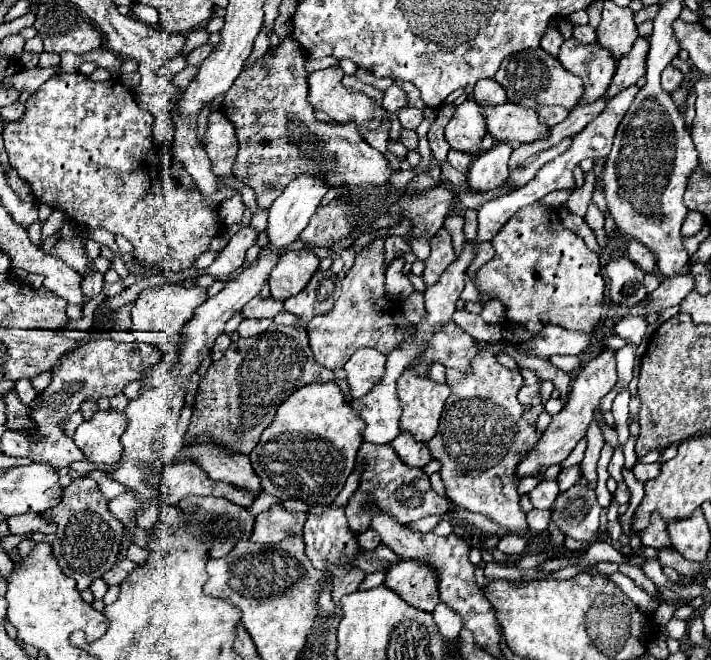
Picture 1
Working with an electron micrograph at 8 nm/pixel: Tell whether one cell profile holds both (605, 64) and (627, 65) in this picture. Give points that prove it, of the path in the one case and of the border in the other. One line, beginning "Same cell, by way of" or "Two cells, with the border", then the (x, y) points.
Two cells, with the border (605, 97), (605, 93), (607, 92), (607, 89), (610, 87), (610, 82), (612, 81), (612, 78), (614, 77), (617, 68), (617, 59)

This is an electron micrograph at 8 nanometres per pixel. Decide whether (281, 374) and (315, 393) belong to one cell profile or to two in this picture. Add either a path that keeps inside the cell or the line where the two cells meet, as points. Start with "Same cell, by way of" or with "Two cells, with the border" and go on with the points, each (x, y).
Two cells, with the border (266, 428), (269, 428), (270, 424), (274, 421), (278, 408), (296, 390), (308, 384), (336, 383), (341, 389), (343, 396), (350, 401)

